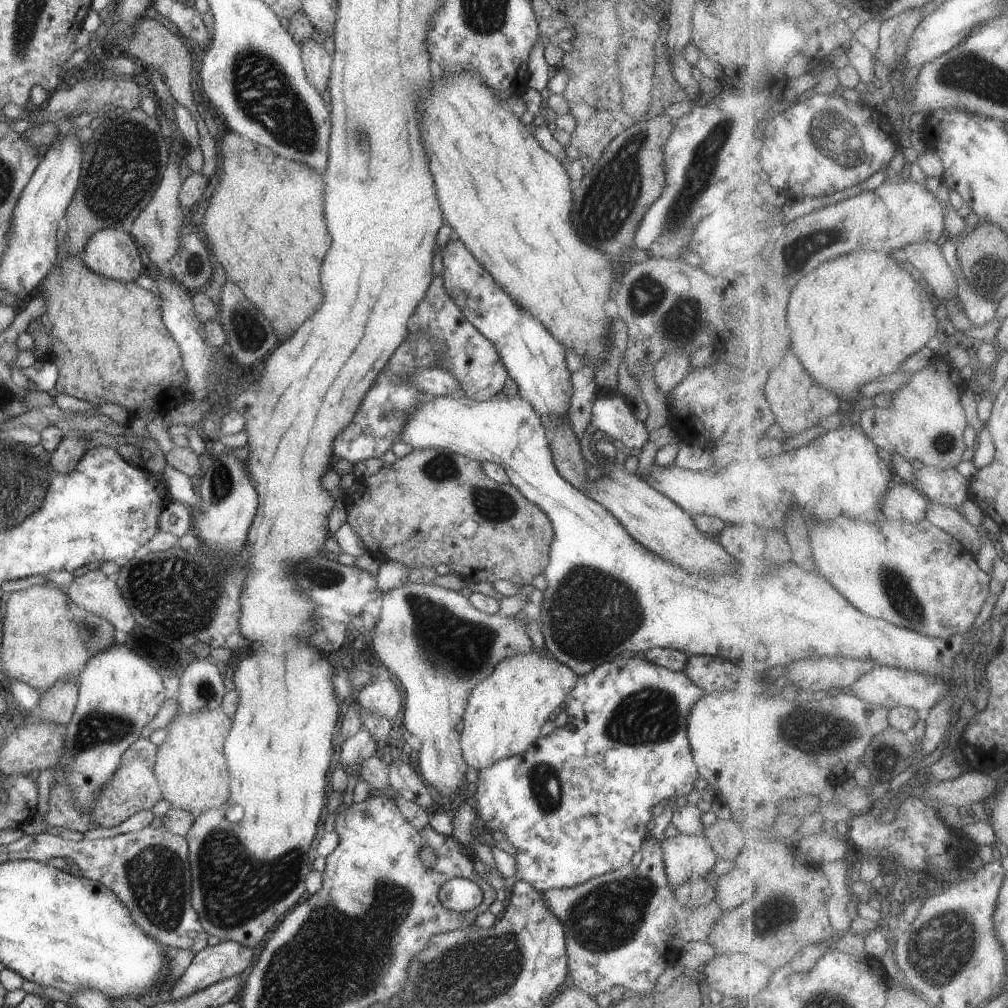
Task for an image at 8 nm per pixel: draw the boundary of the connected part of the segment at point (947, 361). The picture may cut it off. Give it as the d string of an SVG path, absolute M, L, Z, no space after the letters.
M936 355L928 369L920 371L902 390L894 395L889 408L870 406L862 415L862 430L876 443L890 453L898 452L908 461L920 460L925 466L941 469L956 468L964 461L964 452L968 450L965 434L970 424L966 408L962 404L962 394L966 391L966 380L960 370L952 365L952 359Z

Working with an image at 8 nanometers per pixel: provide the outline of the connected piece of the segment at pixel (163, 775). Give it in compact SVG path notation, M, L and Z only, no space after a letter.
M200 709L192 715L178 712L168 724L167 737L159 746L154 770L163 798L172 807L197 817L208 809L220 808L228 800L228 790L222 788L228 778L228 766L222 750L231 726L230 718L221 709Z

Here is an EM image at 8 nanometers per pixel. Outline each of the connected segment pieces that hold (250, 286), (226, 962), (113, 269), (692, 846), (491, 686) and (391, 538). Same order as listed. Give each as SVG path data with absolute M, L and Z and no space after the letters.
M228 132L223 136L220 146L220 157L222 156L222 166L216 172L217 177L211 182L211 188L205 197L208 207L205 212L204 221L198 232L202 238L212 242L212 252L214 259L220 262L220 266L225 270L228 281L232 281L237 287L242 289L244 296L264 315L269 325L273 328L277 339L282 341L292 336L307 318L315 313L319 306L323 303L323 290L321 283L321 266L323 258L326 256L331 245L331 236L326 230L326 222L324 216L324 191L325 182L323 175L314 172L307 164L300 161L282 158L280 155L274 154L269 148L263 147L258 143L241 137L237 133Z
M220 941L197 952L170 990L170 999L184 998L217 982L240 975L252 964L253 948L236 941Z
M127 230L95 232L87 240L81 260L93 273L125 283L134 283L144 270L137 244Z
M679 833L661 842L664 871L673 890L681 884L697 881L717 866L716 854L702 835Z
M535 650L501 660L494 670L484 677L471 692L463 714L464 729L459 734L463 759L468 766L480 773L495 762L522 754L540 737L542 726L552 718L554 710L565 702L565 698L577 683L577 674L566 665L559 663L546 651L540 656Z
M438 447L414 449L375 474L357 478L356 482L356 492L348 494L346 522L358 534L365 550L382 563L400 561L408 567L418 568L446 564L450 571L460 576L492 583L504 579L517 584L520 589L532 584L536 576L545 574L549 544L554 538L550 519L538 506L526 500L514 485L490 480L475 460Z

